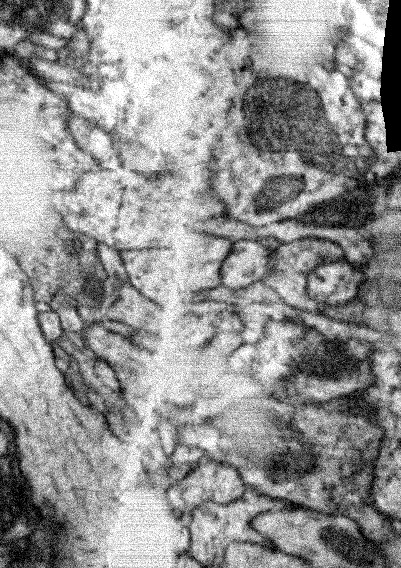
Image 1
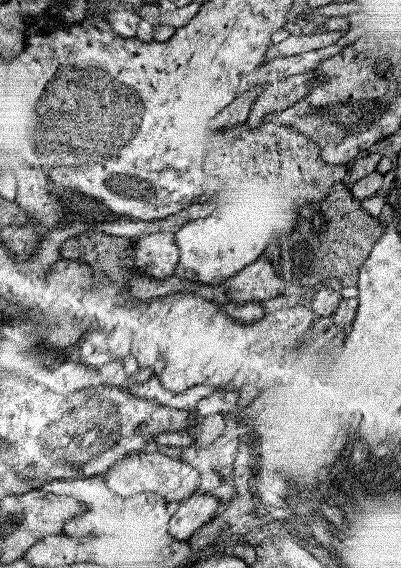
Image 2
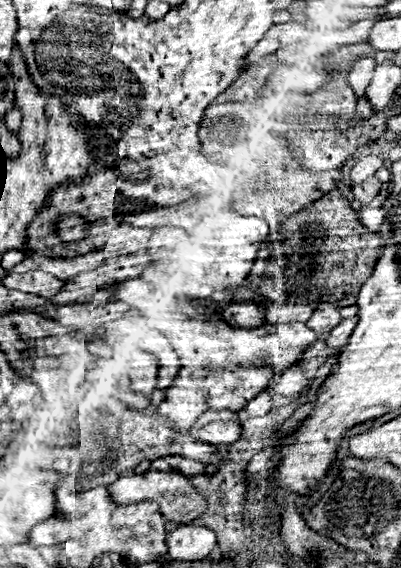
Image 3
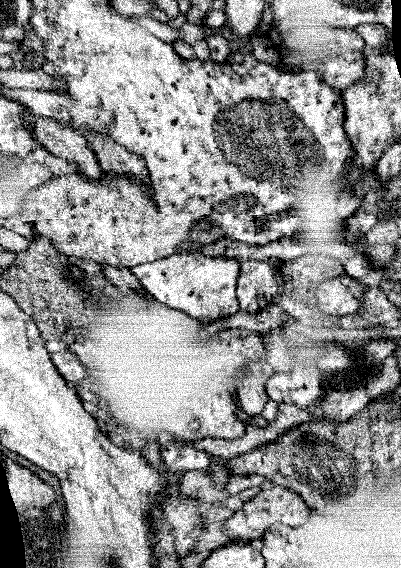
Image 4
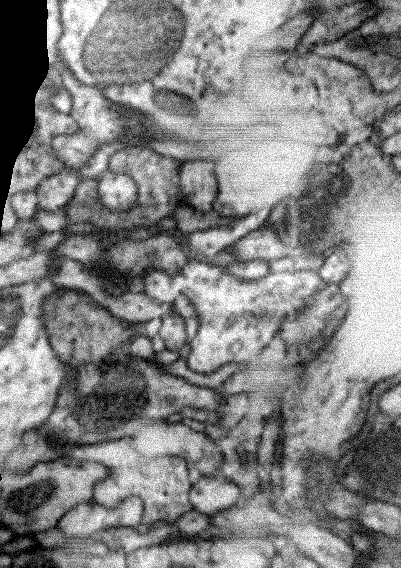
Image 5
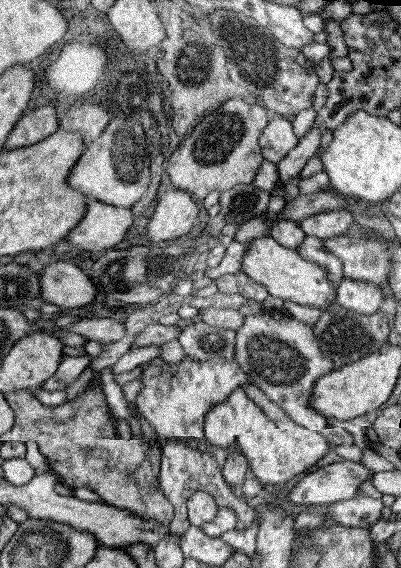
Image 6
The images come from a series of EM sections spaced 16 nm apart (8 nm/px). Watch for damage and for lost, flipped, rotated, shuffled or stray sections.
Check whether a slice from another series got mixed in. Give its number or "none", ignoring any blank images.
6

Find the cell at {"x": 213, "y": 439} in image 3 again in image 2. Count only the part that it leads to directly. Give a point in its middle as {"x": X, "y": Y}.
{"x": 223, "y": 401}

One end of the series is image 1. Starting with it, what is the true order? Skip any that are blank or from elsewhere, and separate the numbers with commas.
1, 4, 2, 5, 3

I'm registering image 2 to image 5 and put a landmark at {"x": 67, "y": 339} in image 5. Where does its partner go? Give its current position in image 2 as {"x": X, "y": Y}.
{"x": 5, "y": 414}

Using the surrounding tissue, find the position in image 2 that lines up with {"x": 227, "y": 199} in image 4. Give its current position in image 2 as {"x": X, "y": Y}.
{"x": 137, "y": 178}

